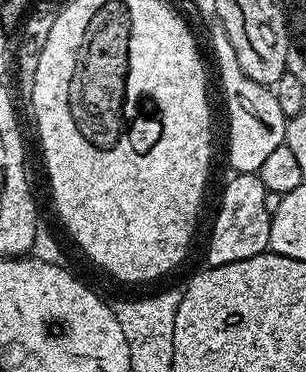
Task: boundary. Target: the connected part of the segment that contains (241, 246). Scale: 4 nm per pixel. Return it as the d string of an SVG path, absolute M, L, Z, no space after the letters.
M236 173L231 176L233 179L224 187L220 195L220 208L216 211L216 220L212 223L212 236L208 239L208 260L207 266L217 267L234 261L246 261L246 257L263 255L269 250L270 225L272 224L272 211L268 200L270 194L256 173Z

